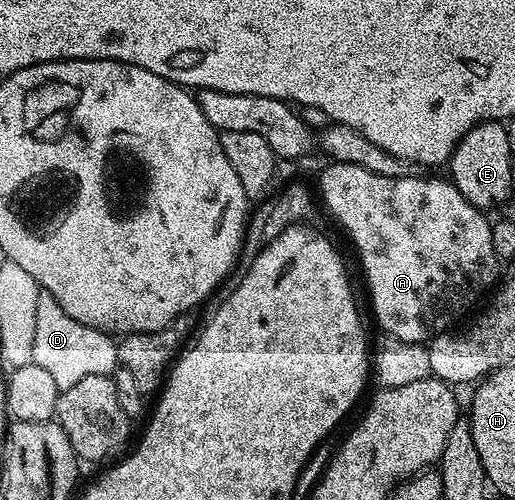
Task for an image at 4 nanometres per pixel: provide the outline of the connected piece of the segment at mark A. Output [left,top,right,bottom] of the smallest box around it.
[318,161,498,342]

